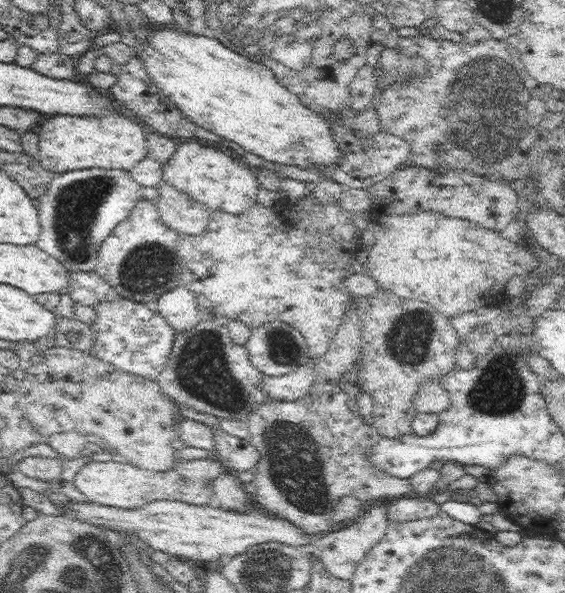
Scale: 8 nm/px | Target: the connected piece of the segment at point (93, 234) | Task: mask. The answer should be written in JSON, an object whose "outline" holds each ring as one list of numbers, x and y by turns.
{"outline":[[85,168,55,173,50,184,37,200,40,234,36,244,57,258,68,273,94,271,97,265,100,244,112,234,116,224,126,220,140,199,140,185,129,171,122,169]]}

